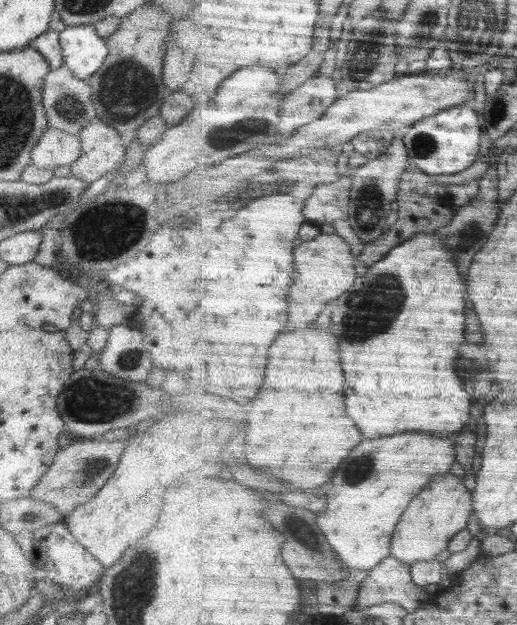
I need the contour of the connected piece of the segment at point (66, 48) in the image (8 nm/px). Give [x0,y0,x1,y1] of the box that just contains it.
[59,25,109,81]

